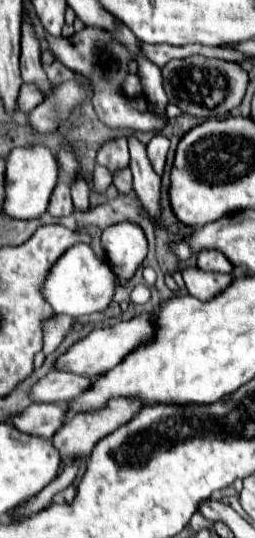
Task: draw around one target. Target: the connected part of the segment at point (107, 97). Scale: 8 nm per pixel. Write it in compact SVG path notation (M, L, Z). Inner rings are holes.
M85 28L83 32L75 32L71 38L47 36L47 42L53 54L67 68L81 72L91 80L91 84L95 86L95 96L91 98L91 102L103 124L111 128L133 128L133 130L151 130L151 132L161 130L167 124L167 120L155 118L153 114L147 112L137 112L125 104L125 96L119 92L119 86L127 76L127 64L131 62L131 54L109 32L99 28Z

